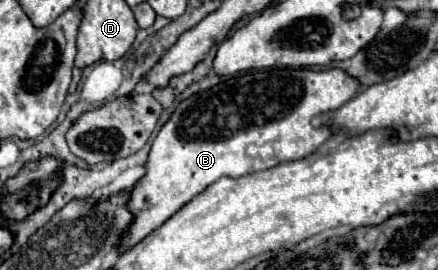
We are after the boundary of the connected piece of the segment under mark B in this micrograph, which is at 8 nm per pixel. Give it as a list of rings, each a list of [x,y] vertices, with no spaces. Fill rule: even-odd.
[[[339,67],[323,71],[265,69],[249,71],[211,87],[211,101],[209,91],[181,101],[157,133],[151,145],[147,173],[131,191],[129,211],[135,215],[135,221],[123,235],[119,253],[161,227],[175,211],[217,179],[237,179],[311,155],[333,135],[329,125],[313,127],[311,119],[339,109],[357,95],[359,87],[359,79]],[[249,145],[269,145],[267,159],[261,155],[249,157]]]

